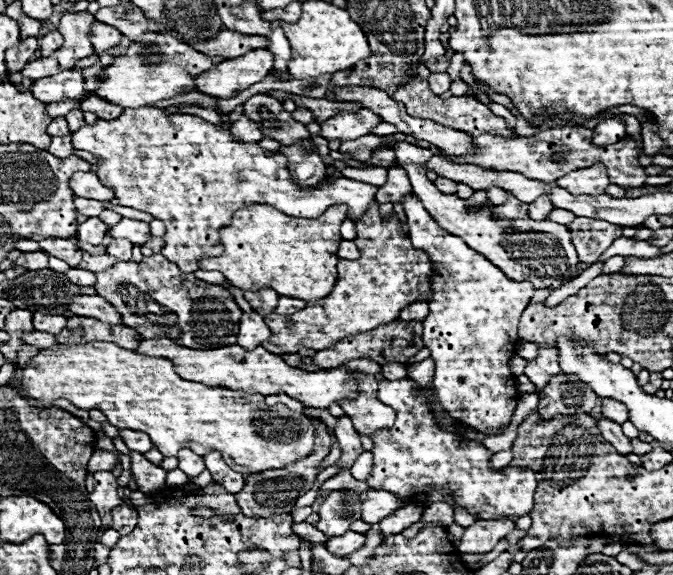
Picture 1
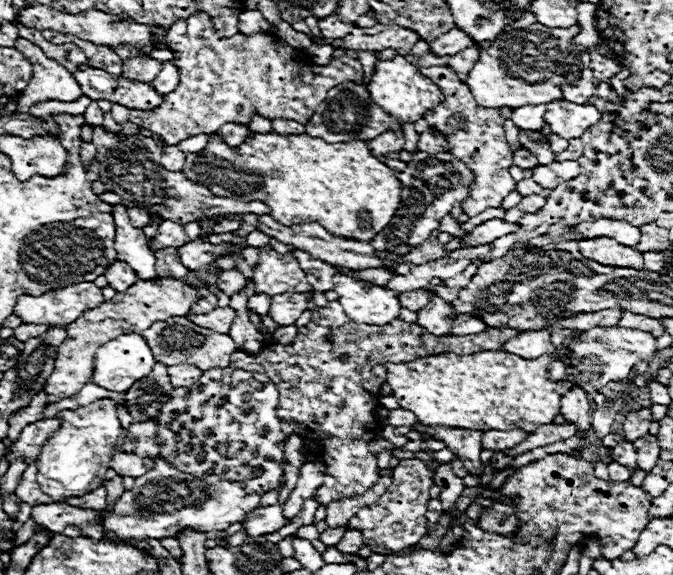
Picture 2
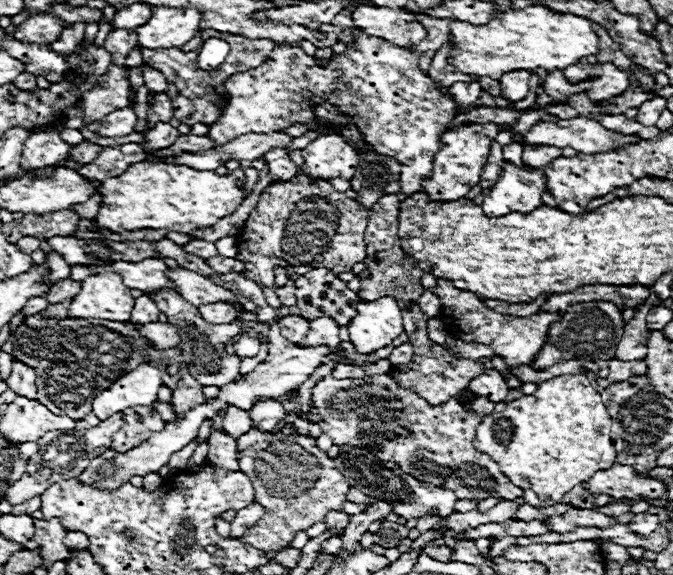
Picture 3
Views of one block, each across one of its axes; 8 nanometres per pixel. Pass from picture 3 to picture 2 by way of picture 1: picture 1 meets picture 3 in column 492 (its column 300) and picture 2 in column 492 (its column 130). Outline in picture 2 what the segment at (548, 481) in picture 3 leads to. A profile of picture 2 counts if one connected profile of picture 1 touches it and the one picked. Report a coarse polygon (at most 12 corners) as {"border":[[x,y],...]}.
{"border":[[502,350],[386,364],[426,426],[552,424],[574,382],[562,354]]}

